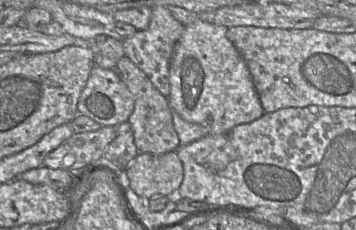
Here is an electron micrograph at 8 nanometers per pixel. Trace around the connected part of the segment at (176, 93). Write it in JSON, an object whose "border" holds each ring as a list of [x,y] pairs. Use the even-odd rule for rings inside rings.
{"border":[[[197,18],[185,26],[170,62],[169,106],[185,121],[203,126],[208,135],[226,133],[265,113],[248,66],[227,38],[227,29]]]}

